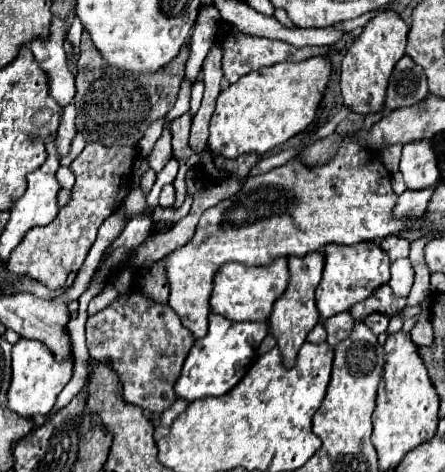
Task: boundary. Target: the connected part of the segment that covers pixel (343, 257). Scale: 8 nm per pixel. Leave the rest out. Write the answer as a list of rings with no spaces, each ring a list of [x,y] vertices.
[[[362,241],[358,245],[326,245],[324,247],[324,273],[316,289],[316,305],[320,315],[332,317],[334,313],[348,311],[354,303],[366,299],[376,287],[390,281],[390,259],[378,243]]]

